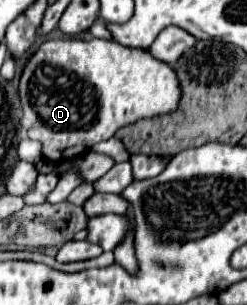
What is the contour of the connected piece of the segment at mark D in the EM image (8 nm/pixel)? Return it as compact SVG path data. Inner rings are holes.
M53 39L45 41L23 69L19 81L19 97L23 103L21 125L27 129L29 139L43 143L45 159L59 163L83 155L99 141L111 139L123 125L173 113L181 95L175 69L151 57L149 49L127 49L117 41L105 39Z

